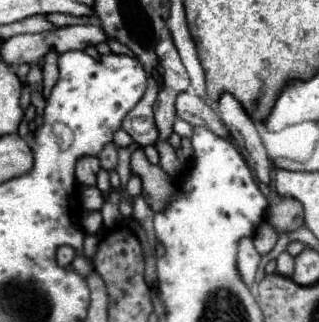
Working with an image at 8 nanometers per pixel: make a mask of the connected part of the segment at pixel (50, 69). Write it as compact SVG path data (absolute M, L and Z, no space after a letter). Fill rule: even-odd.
M52 51L44 57L44 67L42 67L42 73L44 73L44 89L42 89L42 95L44 99L50 95L54 83L58 81L58 55Z

